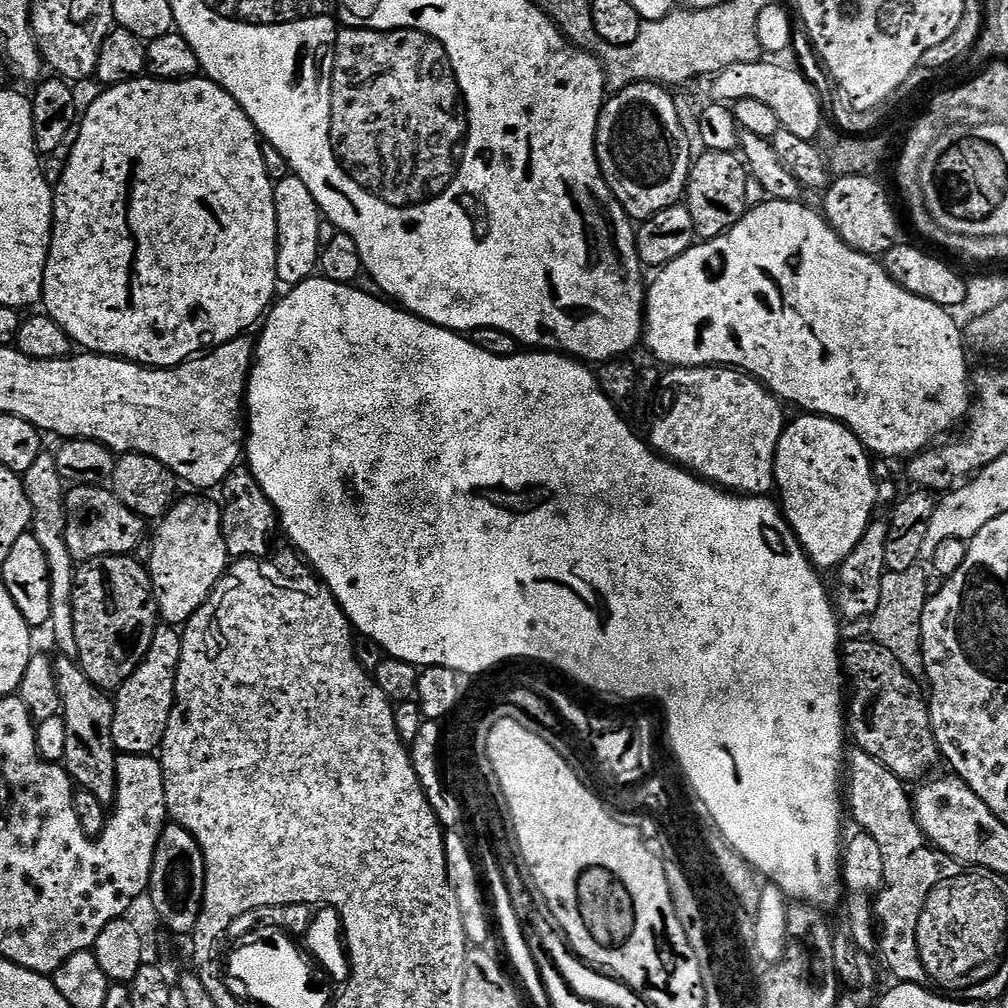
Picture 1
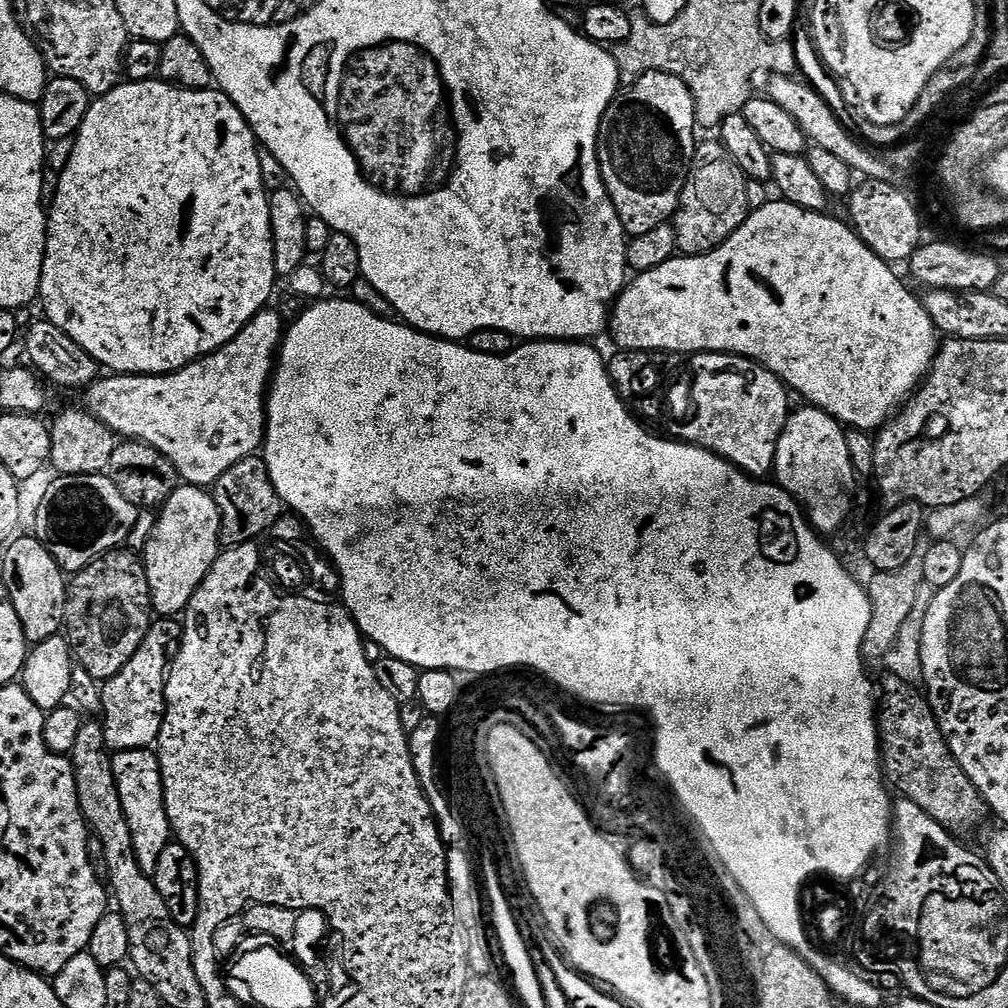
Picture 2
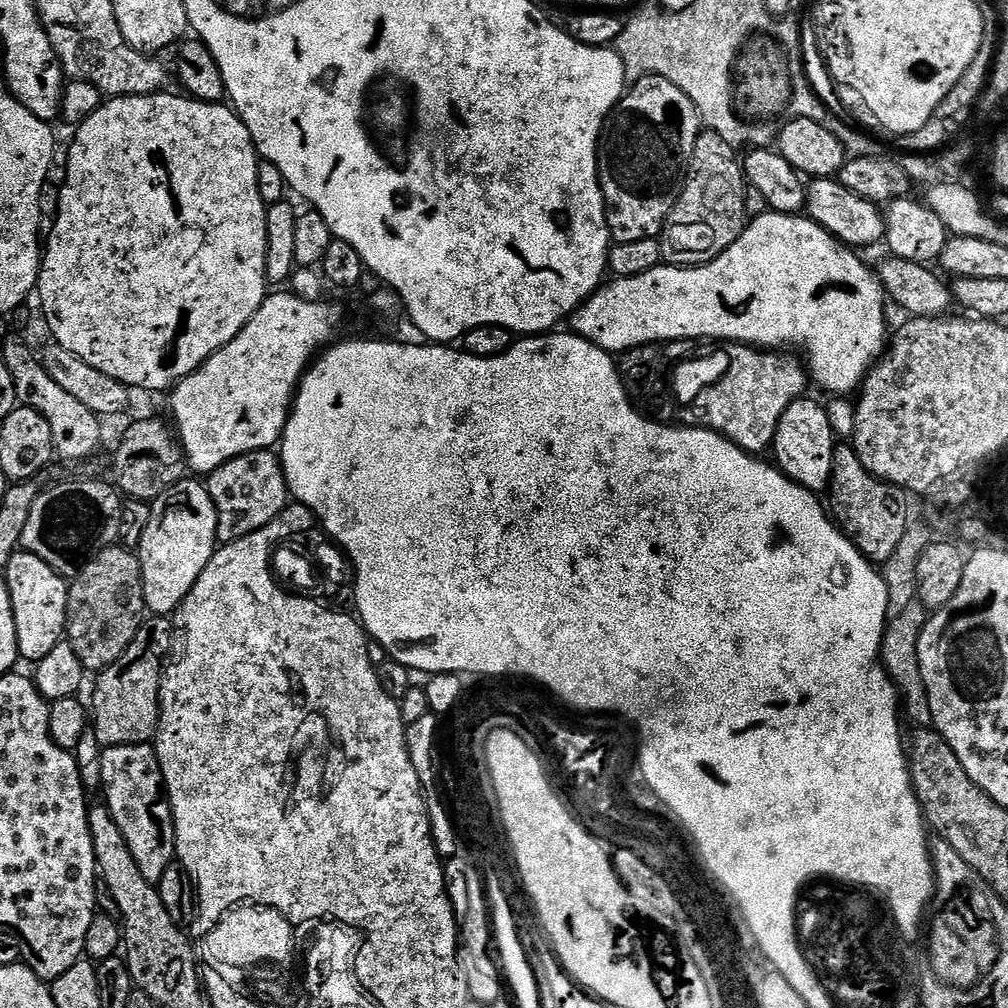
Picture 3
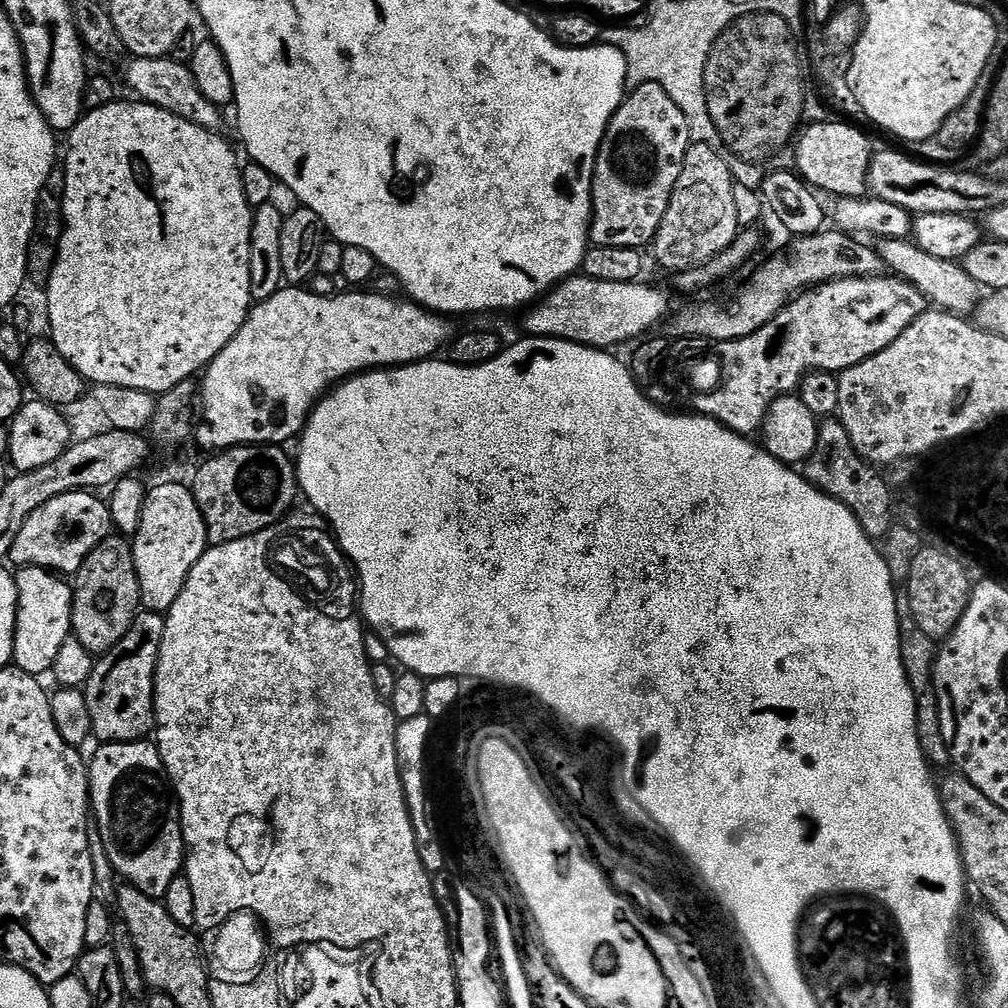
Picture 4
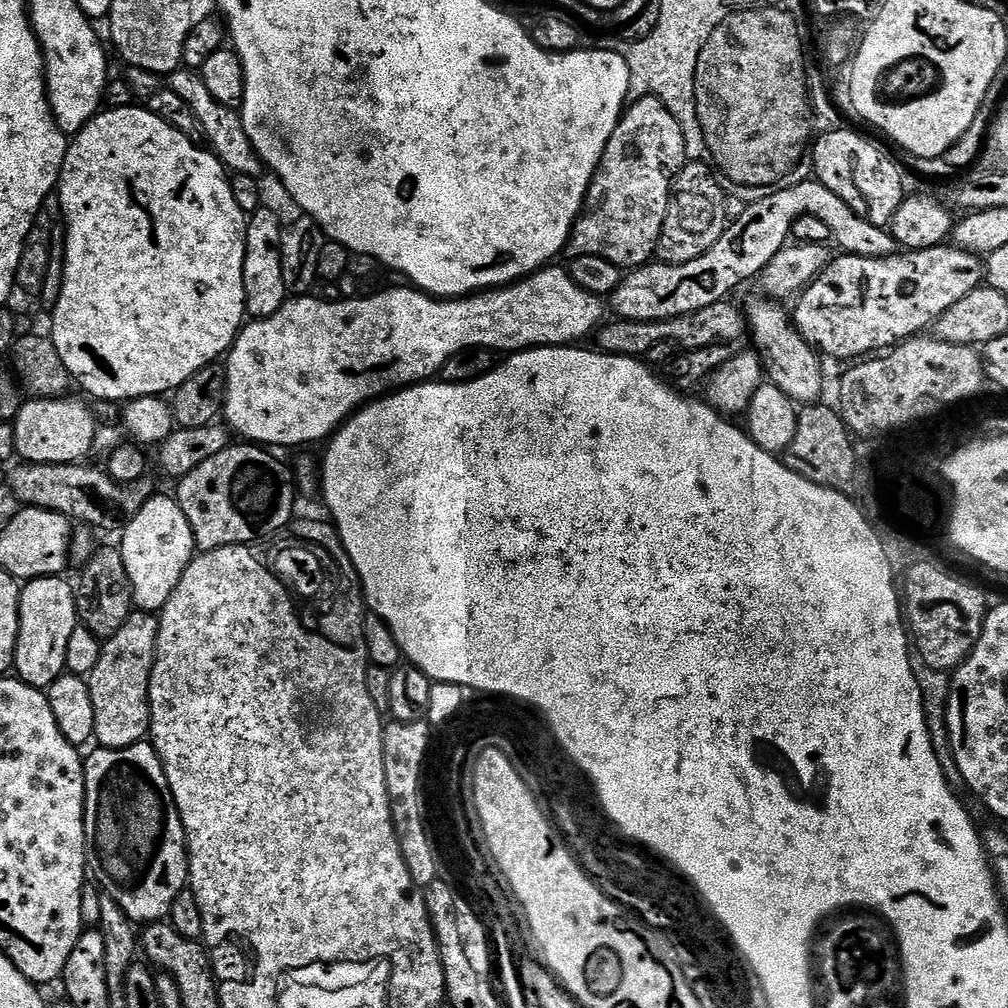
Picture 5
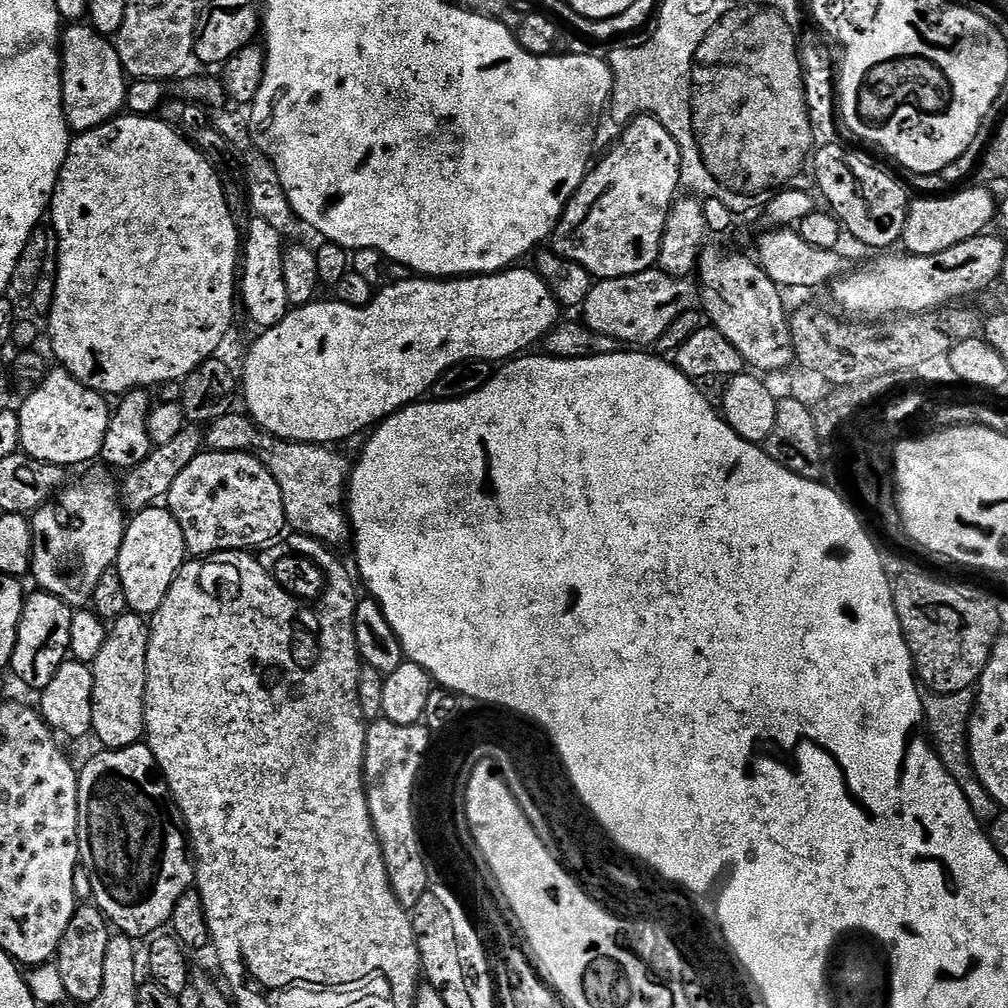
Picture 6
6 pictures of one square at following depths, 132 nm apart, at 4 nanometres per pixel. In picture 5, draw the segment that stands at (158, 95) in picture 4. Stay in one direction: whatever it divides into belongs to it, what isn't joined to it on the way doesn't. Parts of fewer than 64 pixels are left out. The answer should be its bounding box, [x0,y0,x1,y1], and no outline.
[166,66,261,177]

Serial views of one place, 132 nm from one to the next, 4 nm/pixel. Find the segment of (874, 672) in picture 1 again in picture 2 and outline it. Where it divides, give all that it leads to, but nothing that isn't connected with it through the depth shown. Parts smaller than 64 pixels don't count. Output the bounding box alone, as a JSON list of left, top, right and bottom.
[878,674,986,832]

